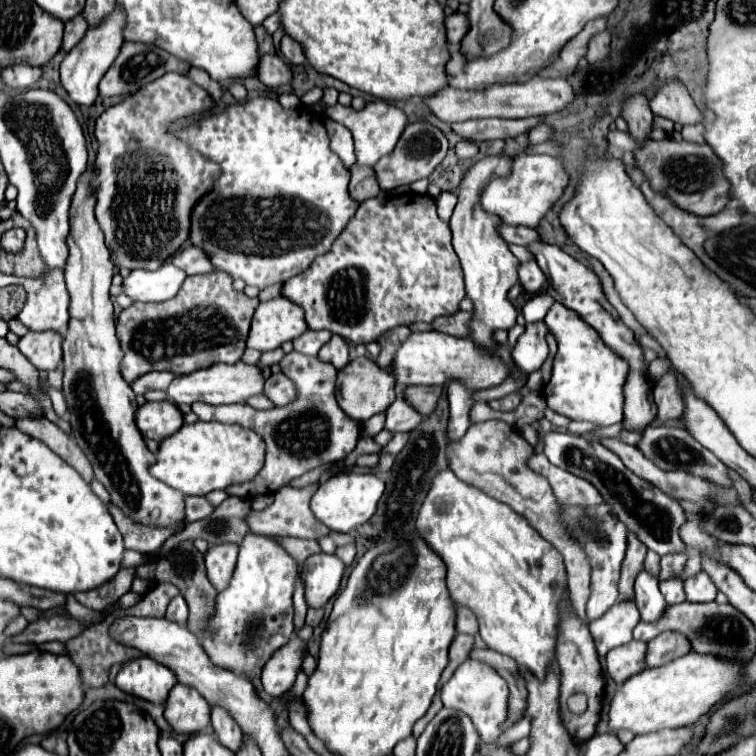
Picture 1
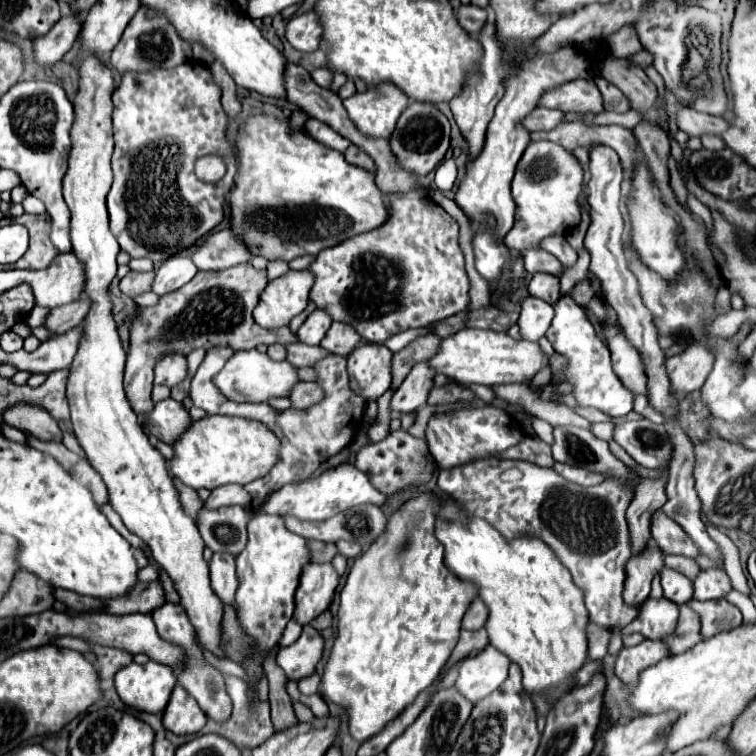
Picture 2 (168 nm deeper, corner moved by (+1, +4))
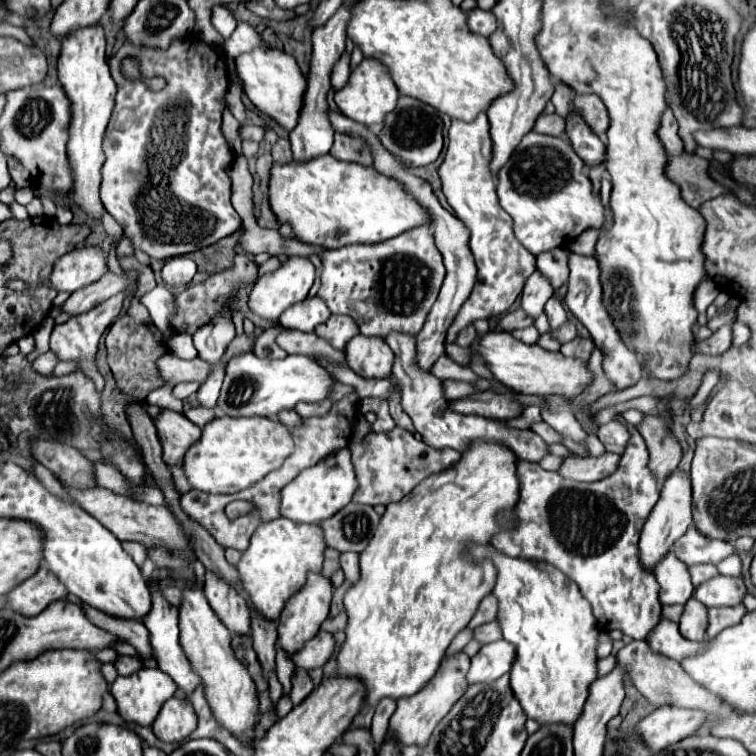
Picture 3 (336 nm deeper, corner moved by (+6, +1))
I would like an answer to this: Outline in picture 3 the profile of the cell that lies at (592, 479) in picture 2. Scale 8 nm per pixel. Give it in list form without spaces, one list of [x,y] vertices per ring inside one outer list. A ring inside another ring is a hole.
[[[604,452],[602,456],[596,458],[566,458],[564,466],[560,468],[560,474],[570,480],[578,482],[596,482],[602,480],[618,470],[620,456]]]

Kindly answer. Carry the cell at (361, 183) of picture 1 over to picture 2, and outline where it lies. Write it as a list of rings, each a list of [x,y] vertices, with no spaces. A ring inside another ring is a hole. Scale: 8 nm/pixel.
[[[351,145],[351,147],[345,151],[345,159],[347,159],[347,163],[351,163],[351,165],[357,165],[357,167],[369,171],[369,173],[375,173],[375,161],[373,161],[361,147],[357,147],[357,145]]]

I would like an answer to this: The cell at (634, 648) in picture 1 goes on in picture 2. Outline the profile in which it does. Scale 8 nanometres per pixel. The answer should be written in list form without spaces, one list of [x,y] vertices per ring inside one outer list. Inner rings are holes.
[[[645,639],[635,647],[623,647],[615,661],[615,675],[625,685],[633,685],[639,671],[659,663],[667,655],[669,653],[665,645],[661,645],[661,641],[651,641],[651,639]]]

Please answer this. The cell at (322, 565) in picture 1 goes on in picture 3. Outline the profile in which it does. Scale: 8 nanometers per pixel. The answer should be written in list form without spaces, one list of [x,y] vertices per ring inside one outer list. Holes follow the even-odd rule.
[[[310,576],[310,582],[306,584],[306,588],[302,588],[296,596],[292,596],[288,600],[288,604],[284,606],[280,618],[278,618],[278,644],[282,646],[282,650],[286,654],[290,654],[290,658],[308,642],[312,640],[318,630],[320,624],[326,620],[328,616],[328,608],[330,608],[330,600],[332,600],[332,584],[330,580],[326,580],[324,576]]]

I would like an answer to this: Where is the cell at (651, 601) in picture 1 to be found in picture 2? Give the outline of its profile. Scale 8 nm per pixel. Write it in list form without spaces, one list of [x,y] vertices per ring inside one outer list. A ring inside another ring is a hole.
[[[649,597],[647,601],[641,603],[639,615],[621,632],[622,635],[628,635],[639,631],[647,639],[663,639],[673,633],[677,625],[677,617],[679,617],[679,607],[673,601],[665,597],[661,599]]]

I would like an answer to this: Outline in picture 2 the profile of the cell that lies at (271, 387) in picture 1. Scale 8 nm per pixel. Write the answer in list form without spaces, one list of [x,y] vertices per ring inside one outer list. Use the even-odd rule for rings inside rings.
[[[299,381],[289,391],[289,399],[291,399],[291,405],[295,409],[307,409],[307,407],[311,407],[311,405],[315,405],[315,403],[319,403],[323,399],[323,391],[313,383]]]

